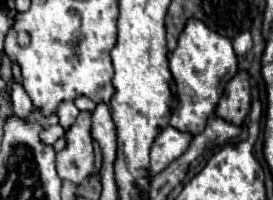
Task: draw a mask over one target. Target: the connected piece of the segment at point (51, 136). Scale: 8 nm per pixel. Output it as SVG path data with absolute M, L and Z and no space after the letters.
M55 124L55 126L49 126L49 128L45 128L43 132L41 132L41 142L43 144L47 144L47 146L53 146L59 138L63 138L63 128L59 126L59 124Z

